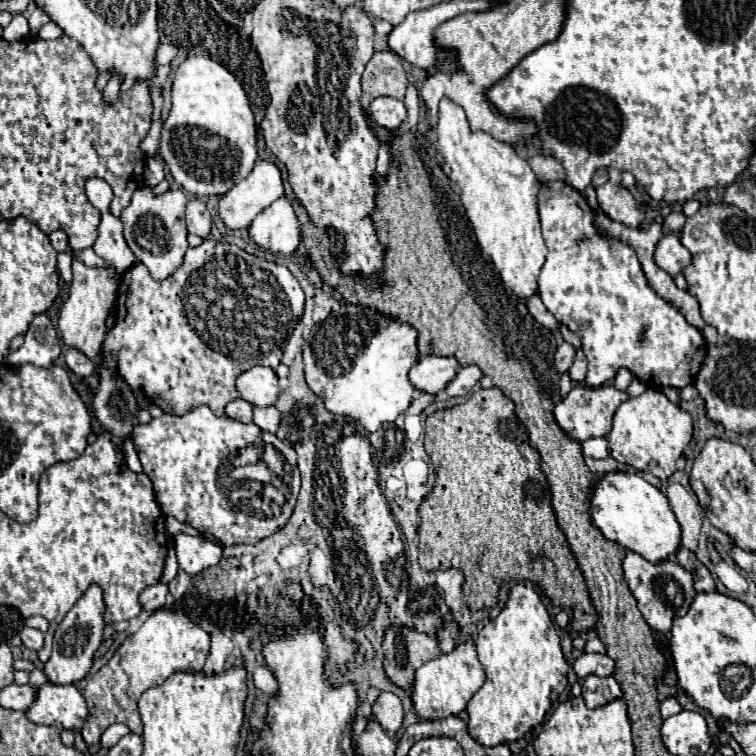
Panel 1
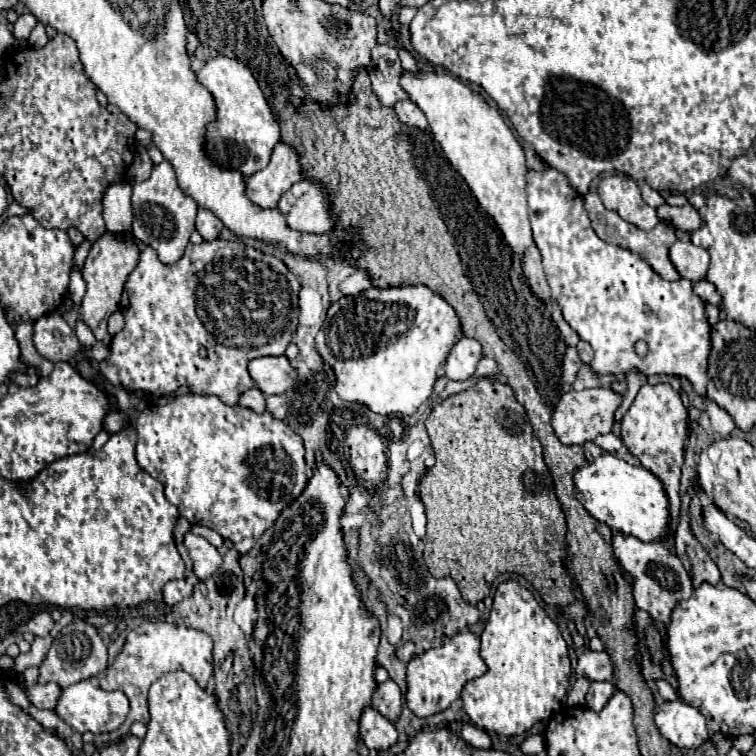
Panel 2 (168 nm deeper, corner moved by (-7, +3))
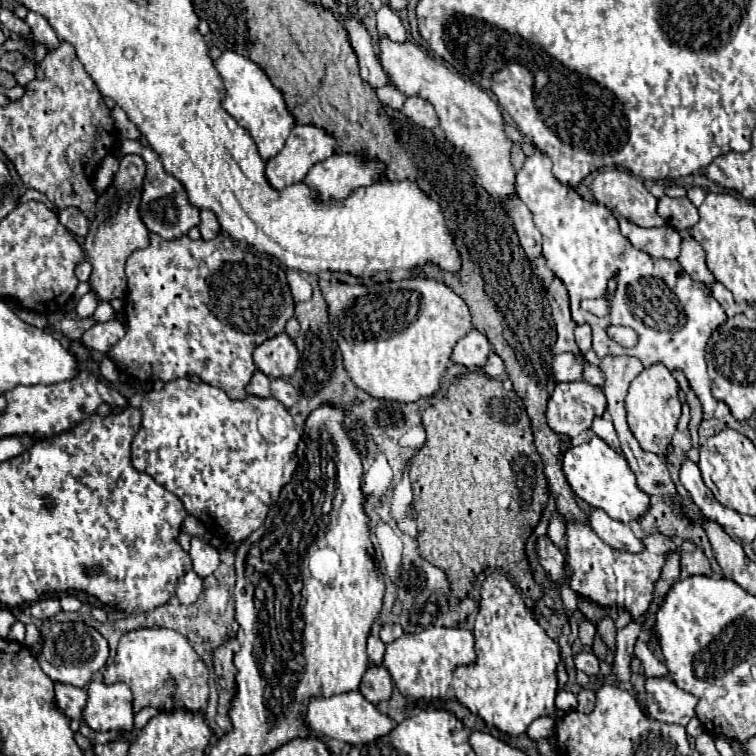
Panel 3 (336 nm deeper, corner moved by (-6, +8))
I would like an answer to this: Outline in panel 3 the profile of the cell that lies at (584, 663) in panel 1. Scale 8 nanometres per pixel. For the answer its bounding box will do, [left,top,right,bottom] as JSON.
[575,650,599,676]

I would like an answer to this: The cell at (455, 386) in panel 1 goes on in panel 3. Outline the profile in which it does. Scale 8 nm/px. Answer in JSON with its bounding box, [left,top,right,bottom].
[483,354,505,378]

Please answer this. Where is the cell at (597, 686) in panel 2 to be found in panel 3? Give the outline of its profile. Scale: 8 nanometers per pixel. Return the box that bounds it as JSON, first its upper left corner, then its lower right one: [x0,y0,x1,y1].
[577,688,595,714]

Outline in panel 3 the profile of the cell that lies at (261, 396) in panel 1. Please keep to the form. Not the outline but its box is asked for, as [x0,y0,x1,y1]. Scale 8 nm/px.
[253,332,299,378]

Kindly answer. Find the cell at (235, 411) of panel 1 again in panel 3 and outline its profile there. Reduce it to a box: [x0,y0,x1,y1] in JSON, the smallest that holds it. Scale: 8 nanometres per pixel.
[247,370,271,398]

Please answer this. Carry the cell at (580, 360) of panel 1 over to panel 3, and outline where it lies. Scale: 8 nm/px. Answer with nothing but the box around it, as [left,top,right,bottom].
[575,324,591,352]

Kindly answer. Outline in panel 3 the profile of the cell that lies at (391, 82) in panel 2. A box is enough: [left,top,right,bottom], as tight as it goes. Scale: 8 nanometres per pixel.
[377,84,405,110]

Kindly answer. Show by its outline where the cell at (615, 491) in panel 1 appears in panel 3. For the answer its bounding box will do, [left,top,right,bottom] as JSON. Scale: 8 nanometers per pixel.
[563,436,649,520]

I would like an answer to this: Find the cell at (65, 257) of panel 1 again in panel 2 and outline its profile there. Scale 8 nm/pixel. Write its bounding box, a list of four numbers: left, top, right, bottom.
[68,265,86,305]

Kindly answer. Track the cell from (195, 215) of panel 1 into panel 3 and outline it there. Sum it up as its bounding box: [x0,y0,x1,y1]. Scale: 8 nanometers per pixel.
[199,210,221,240]

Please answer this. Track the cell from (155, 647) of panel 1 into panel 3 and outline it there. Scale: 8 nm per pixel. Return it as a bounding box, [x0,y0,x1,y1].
[105,628,209,712]

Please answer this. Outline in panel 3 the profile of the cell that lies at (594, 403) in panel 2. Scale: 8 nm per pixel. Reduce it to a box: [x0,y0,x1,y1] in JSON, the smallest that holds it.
[547,380,607,438]

